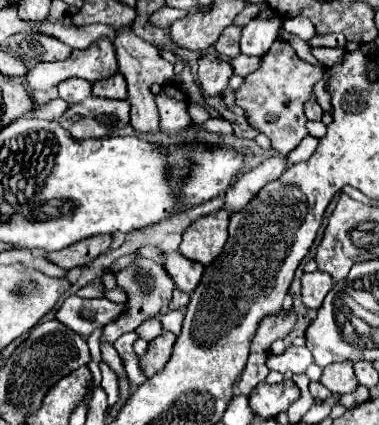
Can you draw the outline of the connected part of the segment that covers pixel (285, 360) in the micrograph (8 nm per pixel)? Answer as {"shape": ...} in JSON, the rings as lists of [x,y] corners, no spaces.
{"shape":[[[290,346],[280,356],[270,354],[268,360],[266,360],[266,366],[270,370],[280,372],[280,374],[286,374],[286,372],[290,372],[290,374],[302,374],[302,372],[306,372],[306,368],[312,362],[314,362],[312,354],[308,352],[306,346]]]}

